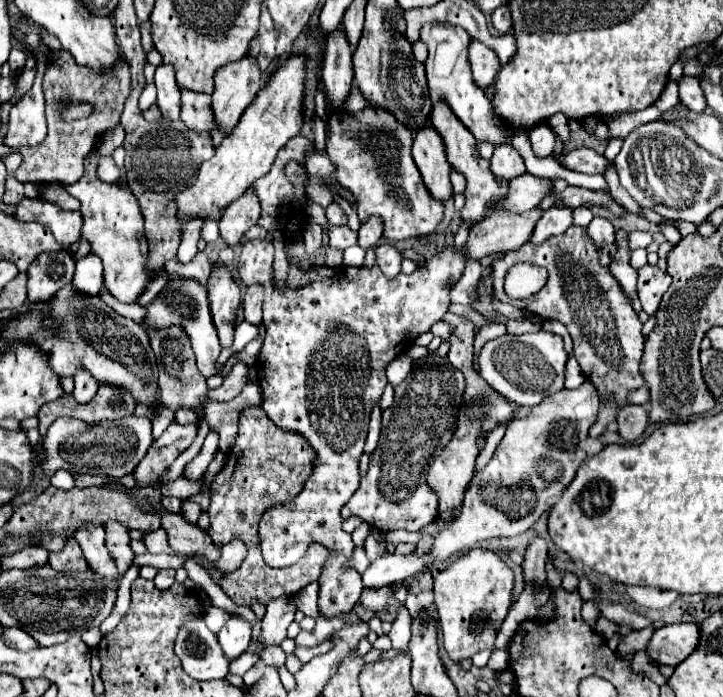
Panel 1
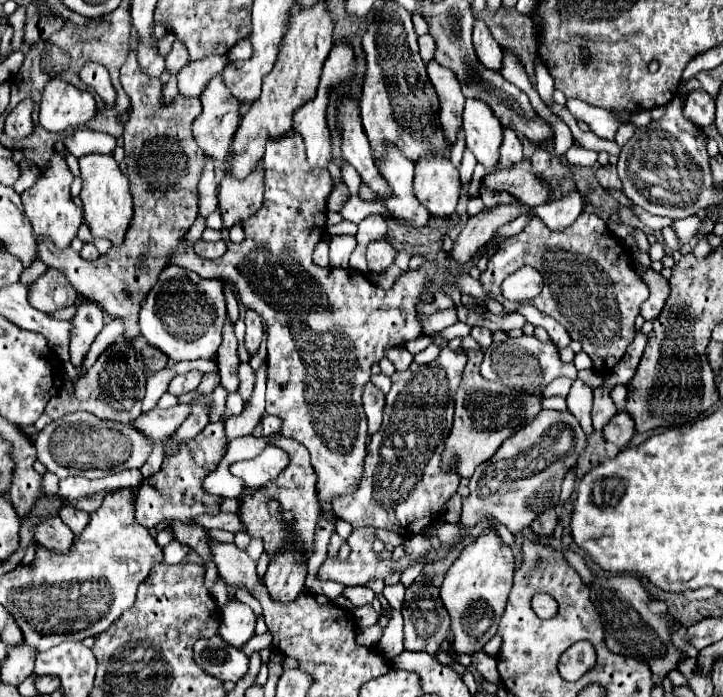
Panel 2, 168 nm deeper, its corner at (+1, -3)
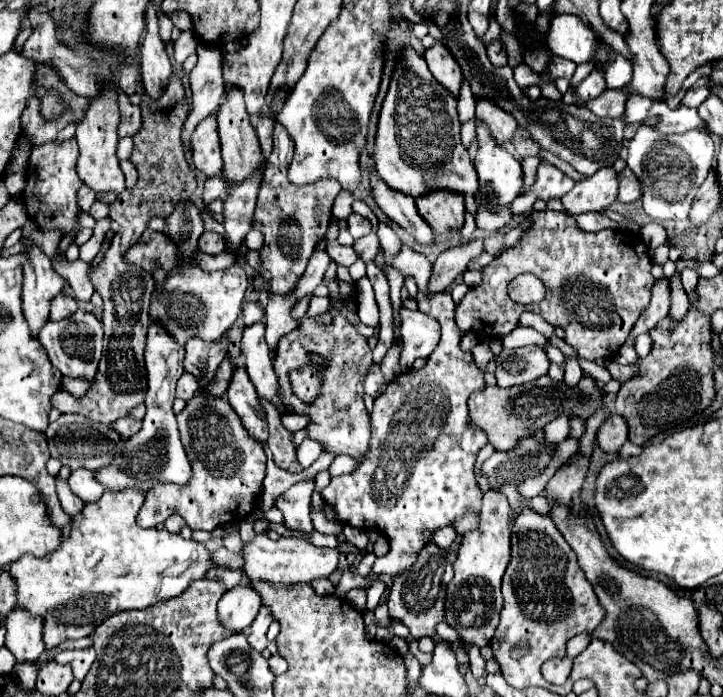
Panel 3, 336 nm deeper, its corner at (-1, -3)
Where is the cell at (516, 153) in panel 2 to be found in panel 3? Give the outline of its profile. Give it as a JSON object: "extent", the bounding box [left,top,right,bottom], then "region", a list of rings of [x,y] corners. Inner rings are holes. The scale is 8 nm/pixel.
{"extent":[476,97,518,143],"region":[[[488,97],[476,99],[476,119],[488,127],[488,131],[496,143],[510,141],[518,127],[516,119],[512,119],[512,115],[508,115],[502,107],[498,107]]]}

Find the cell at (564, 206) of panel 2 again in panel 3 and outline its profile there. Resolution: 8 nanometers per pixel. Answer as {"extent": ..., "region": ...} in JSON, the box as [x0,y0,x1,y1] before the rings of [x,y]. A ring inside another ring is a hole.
{"extent":[562,167,618,213],"region":[[[612,167],[596,171],[592,177],[582,179],[562,197],[570,213],[602,211],[618,201],[618,175]]]}

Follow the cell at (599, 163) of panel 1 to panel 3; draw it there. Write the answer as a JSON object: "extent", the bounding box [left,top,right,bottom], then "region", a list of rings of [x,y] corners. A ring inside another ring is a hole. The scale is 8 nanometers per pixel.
{"extent":[618,167,642,203],"region":[[[626,167],[626,169],[618,175],[618,179],[620,179],[620,193],[618,193],[618,199],[620,199],[622,203],[638,201],[642,189],[640,189],[640,181],[636,179],[636,175]]]}

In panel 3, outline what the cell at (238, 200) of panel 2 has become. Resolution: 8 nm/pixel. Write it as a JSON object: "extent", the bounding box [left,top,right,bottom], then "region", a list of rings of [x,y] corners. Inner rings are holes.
{"extent":[216,87,260,183],"region":[[[230,87],[226,99],[218,107],[216,121],[224,159],[222,173],[230,183],[236,183],[236,179],[242,179],[244,175],[248,175],[248,171],[256,171],[256,167],[260,167],[260,143],[256,143],[256,129],[250,123],[250,117],[244,107],[244,93],[238,87]]]}

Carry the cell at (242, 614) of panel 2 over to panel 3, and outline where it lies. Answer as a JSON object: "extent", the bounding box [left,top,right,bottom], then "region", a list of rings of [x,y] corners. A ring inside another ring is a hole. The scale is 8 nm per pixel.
{"extent":[218,583,262,633],"region":[[[240,583],[228,589],[218,601],[218,619],[230,631],[242,633],[256,619],[260,605],[262,601],[260,601],[258,591],[250,585]]]}

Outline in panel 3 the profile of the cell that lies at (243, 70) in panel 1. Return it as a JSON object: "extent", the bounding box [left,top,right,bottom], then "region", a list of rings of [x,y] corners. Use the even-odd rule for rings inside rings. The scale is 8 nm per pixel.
{"extent":[192,115,222,177],"region":[[[210,115],[202,119],[192,135],[192,163],[206,177],[222,173],[222,157],[220,157],[220,141],[216,131],[216,117]]]}

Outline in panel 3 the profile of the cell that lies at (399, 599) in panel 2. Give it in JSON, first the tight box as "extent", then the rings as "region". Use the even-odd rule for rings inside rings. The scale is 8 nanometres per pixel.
{"extent":[320,245,488,575],"region":[[[402,245],[402,249],[394,255],[390,265],[396,267],[404,275],[404,279],[412,277],[416,281],[418,311],[434,317],[440,323],[442,337],[422,369],[418,369],[418,371],[410,369],[410,371],[398,375],[394,381],[388,383],[386,391],[374,399],[372,439],[370,439],[370,451],[368,451],[366,459],[362,461],[362,465],[354,473],[334,477],[330,481],[330,485],[326,489],[322,489],[320,495],[336,511],[340,523],[344,523],[344,525],[350,523],[352,527],[356,527],[356,521],[364,521],[364,527],[378,527],[390,539],[390,553],[386,557],[376,559],[372,565],[372,571],[396,575],[396,573],[404,571],[406,567],[414,565],[414,561],[416,561],[414,551],[426,543],[424,535],[434,535],[440,527],[454,525],[454,521],[458,517],[462,517],[466,513],[466,509],[480,511],[482,491],[480,491],[476,477],[474,477],[474,463],[476,463],[478,451],[488,443],[488,437],[468,417],[468,405],[466,405],[468,397],[474,391],[484,389],[486,383],[484,383],[484,375],[478,369],[472,353],[466,353],[460,349],[462,331],[456,327],[456,321],[454,321],[454,307],[456,305],[454,305],[450,293],[444,291],[440,295],[432,295],[432,299],[428,299],[428,295],[424,295],[428,275],[432,273],[432,263],[424,255],[412,251],[408,245]]]}

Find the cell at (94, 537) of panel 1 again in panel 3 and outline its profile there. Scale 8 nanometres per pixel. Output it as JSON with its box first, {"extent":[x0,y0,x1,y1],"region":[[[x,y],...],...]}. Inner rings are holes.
{"extent":[56,477,84,517],"region":[[[56,477],[56,493],[58,493],[58,499],[60,499],[62,509],[64,509],[70,517],[76,515],[76,511],[80,511],[80,507],[84,507],[84,501],[72,493],[68,481],[62,479],[62,477]]]}

